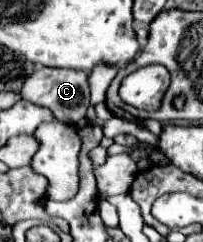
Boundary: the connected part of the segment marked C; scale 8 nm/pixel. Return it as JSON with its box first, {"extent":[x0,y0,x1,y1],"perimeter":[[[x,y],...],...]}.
{"extent":[21,67,89,123],"perimeter":[[[37,67],[29,77],[25,77],[21,87],[21,97],[35,105],[47,107],[53,115],[65,123],[77,123],[85,117],[89,109],[89,83],[83,71],[57,69],[57,67]]]}

